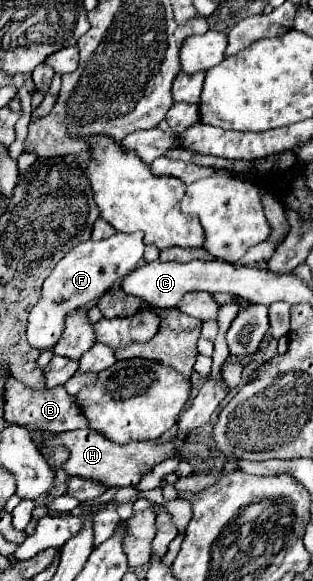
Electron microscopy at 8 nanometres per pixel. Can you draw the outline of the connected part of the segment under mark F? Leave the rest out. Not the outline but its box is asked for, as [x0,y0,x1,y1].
[26,233,144,351]

